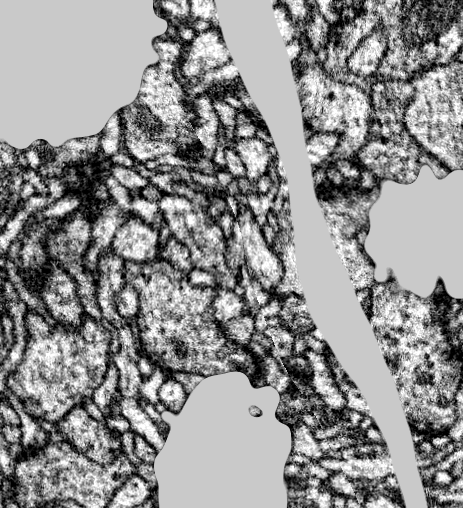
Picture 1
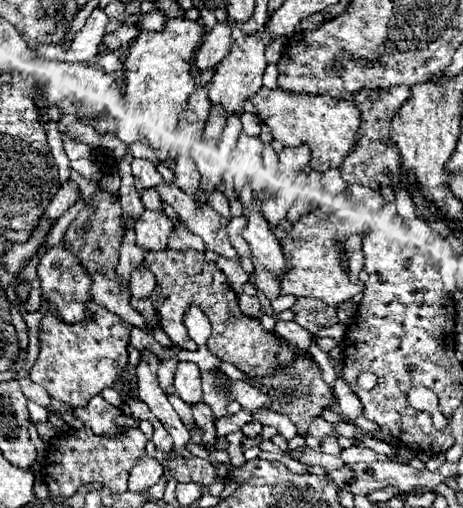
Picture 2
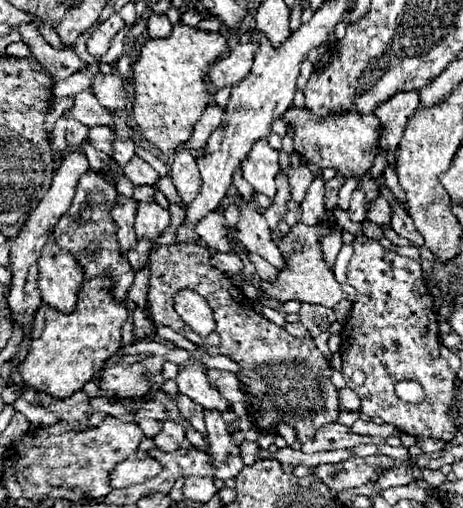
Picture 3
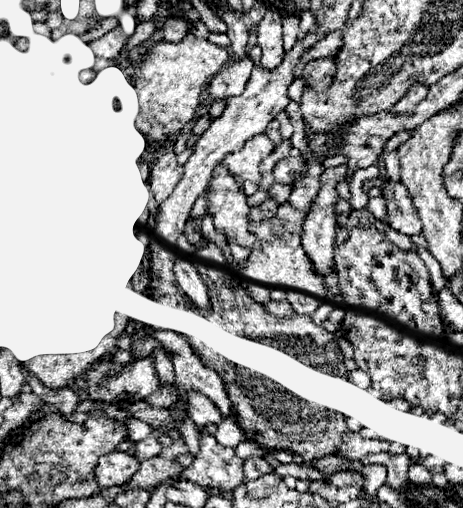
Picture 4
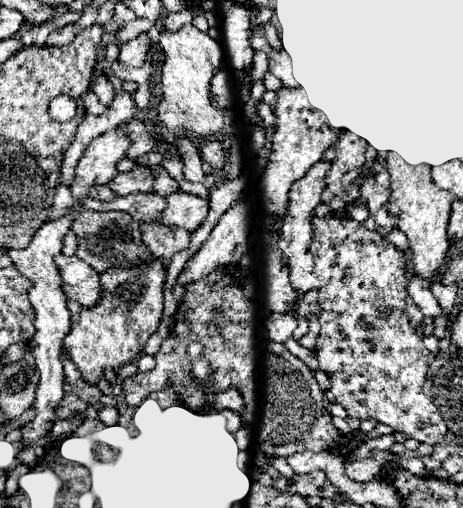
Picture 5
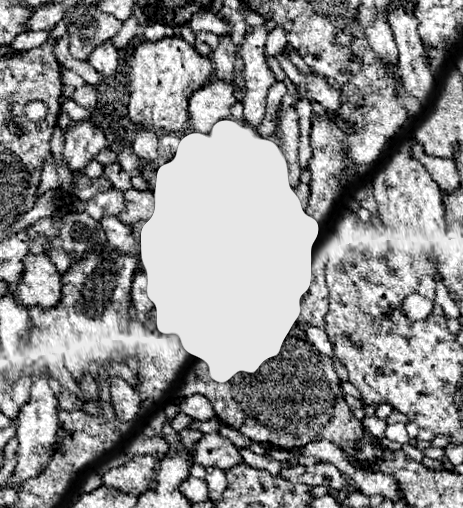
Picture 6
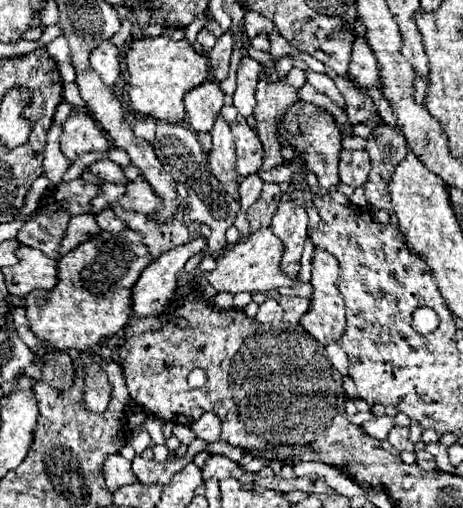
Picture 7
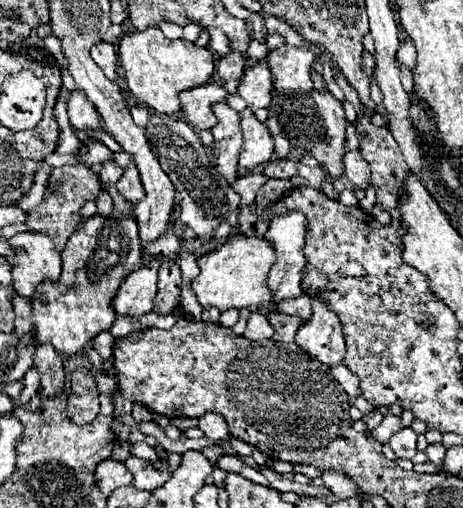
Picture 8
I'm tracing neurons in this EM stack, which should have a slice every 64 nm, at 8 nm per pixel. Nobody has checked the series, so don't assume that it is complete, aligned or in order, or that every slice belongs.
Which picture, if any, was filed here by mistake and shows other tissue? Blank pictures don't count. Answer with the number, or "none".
none

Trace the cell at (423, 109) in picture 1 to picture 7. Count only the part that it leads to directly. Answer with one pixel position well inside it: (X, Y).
(422, 201)

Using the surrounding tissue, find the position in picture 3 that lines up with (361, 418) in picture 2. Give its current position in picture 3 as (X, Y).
(359, 413)

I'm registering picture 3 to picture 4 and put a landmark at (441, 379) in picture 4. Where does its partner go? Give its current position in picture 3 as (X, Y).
(431, 407)

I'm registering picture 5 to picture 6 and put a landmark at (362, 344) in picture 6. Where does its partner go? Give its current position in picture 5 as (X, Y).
(347, 362)

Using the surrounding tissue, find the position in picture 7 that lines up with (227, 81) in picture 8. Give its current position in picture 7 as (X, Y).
(219, 86)

